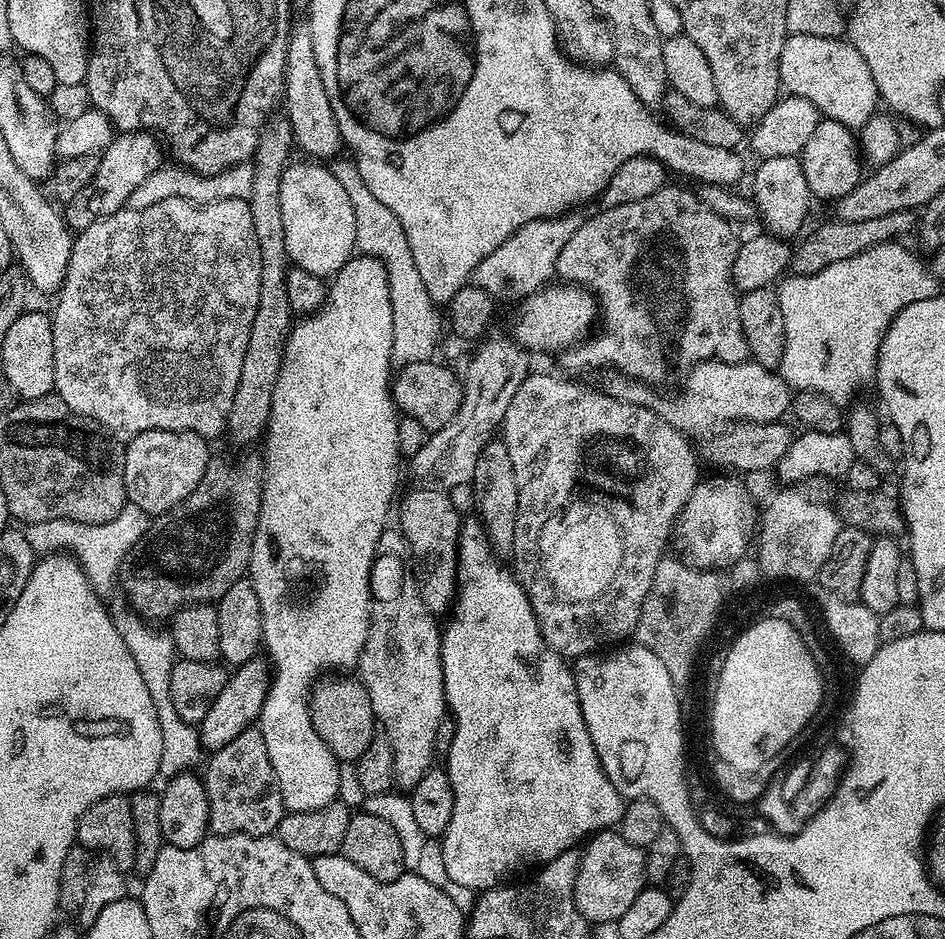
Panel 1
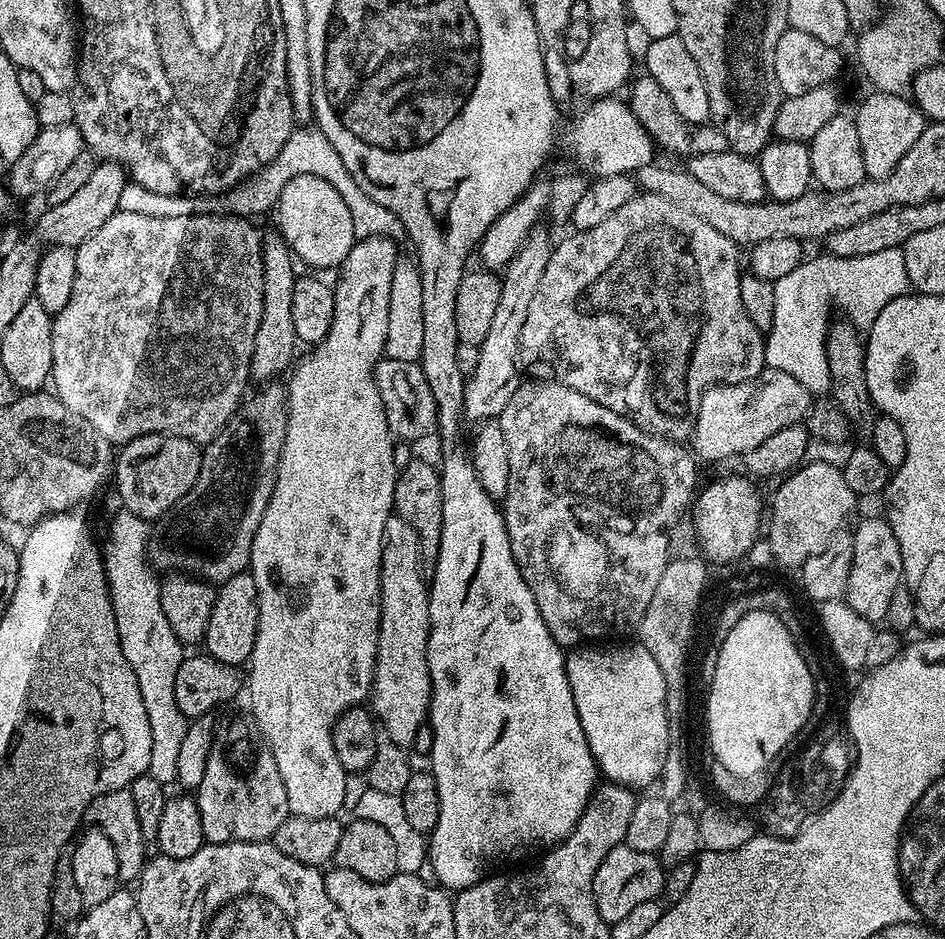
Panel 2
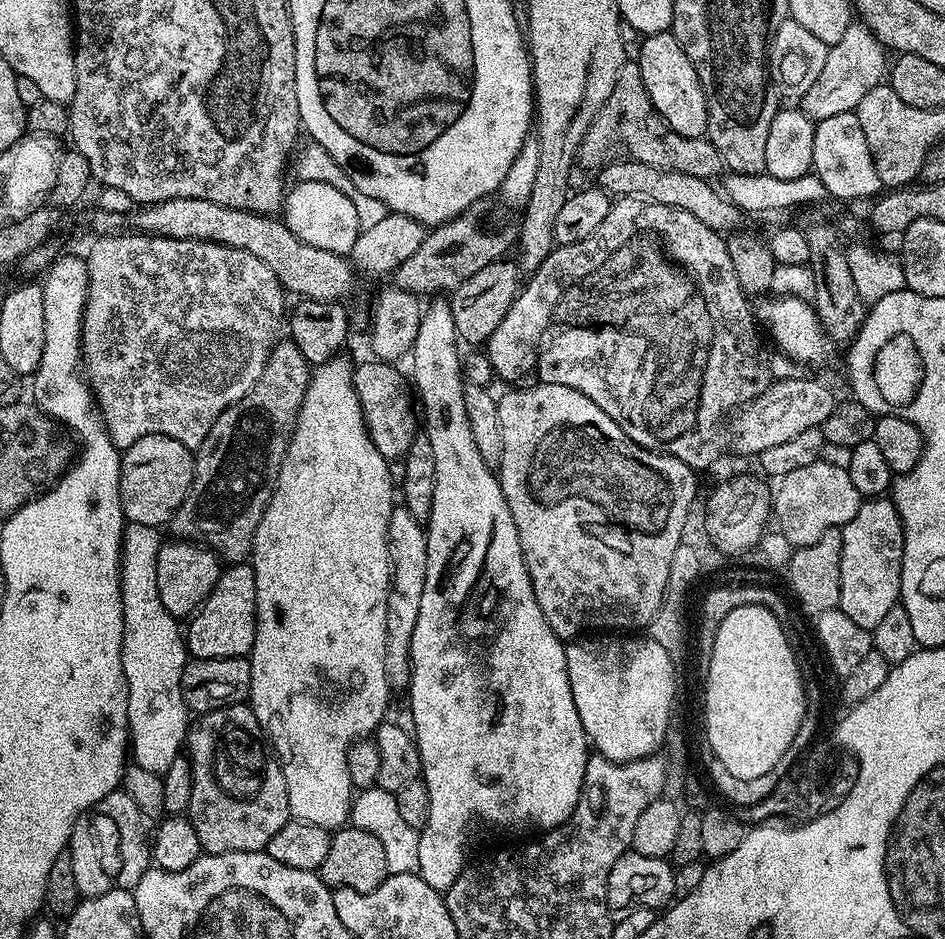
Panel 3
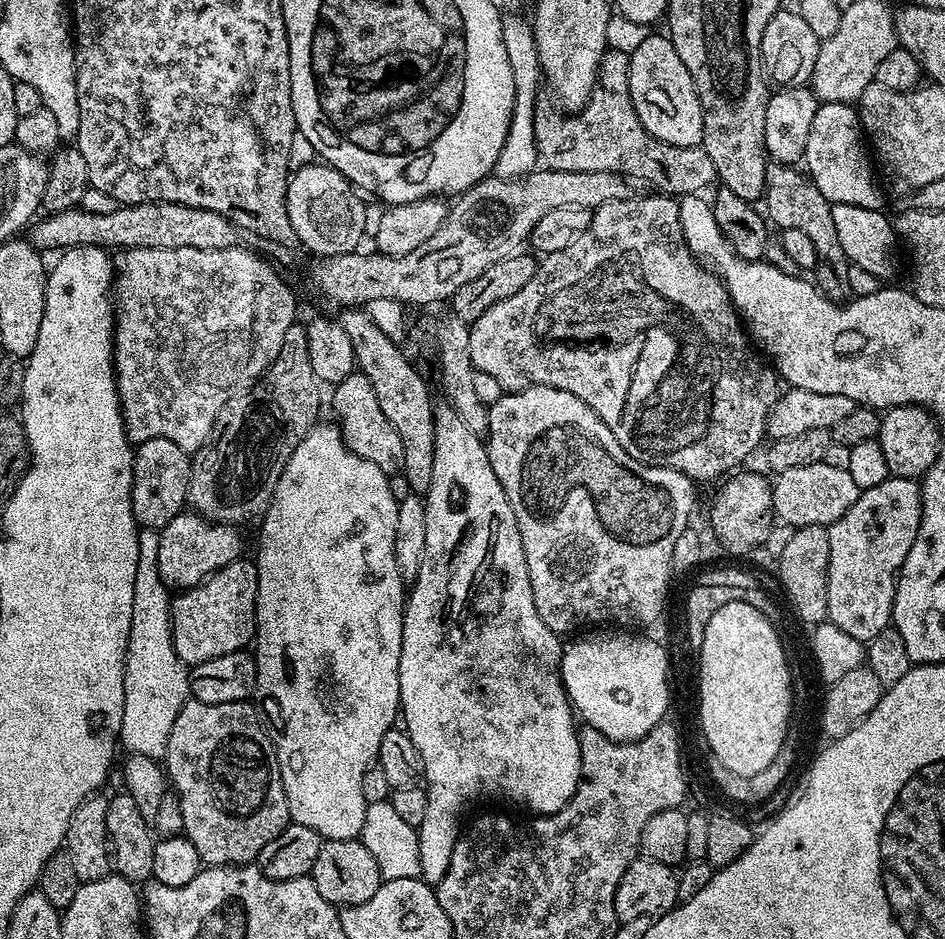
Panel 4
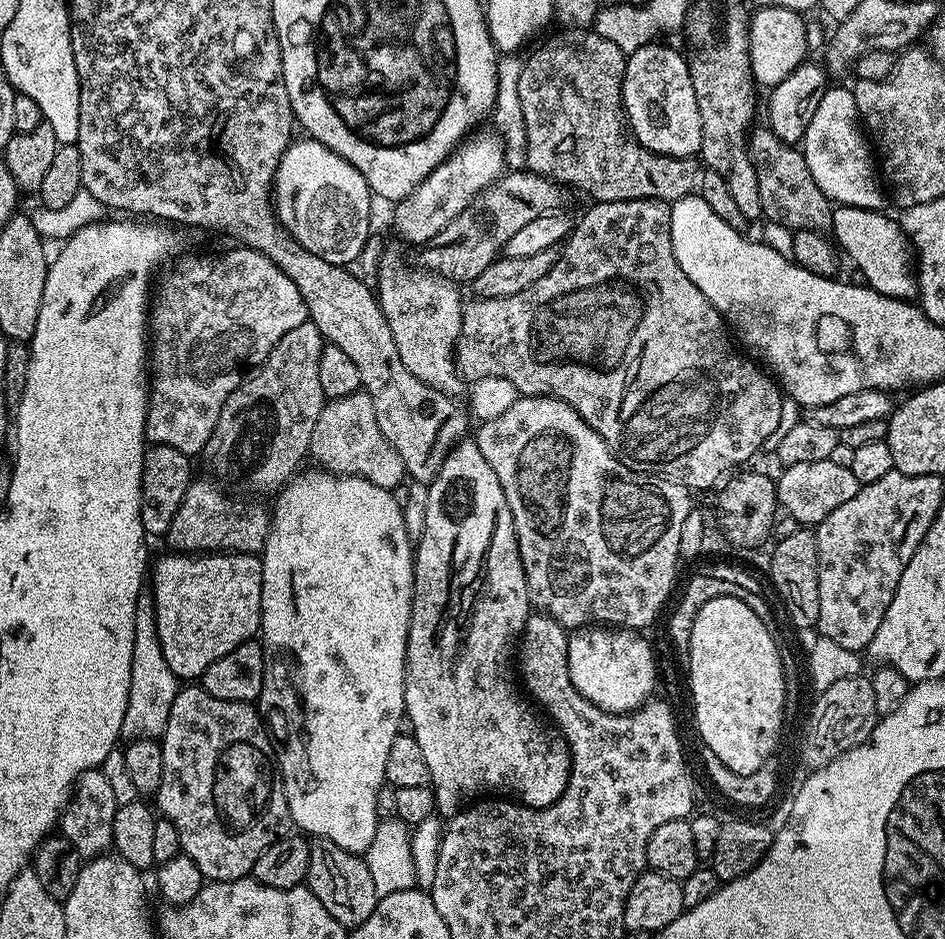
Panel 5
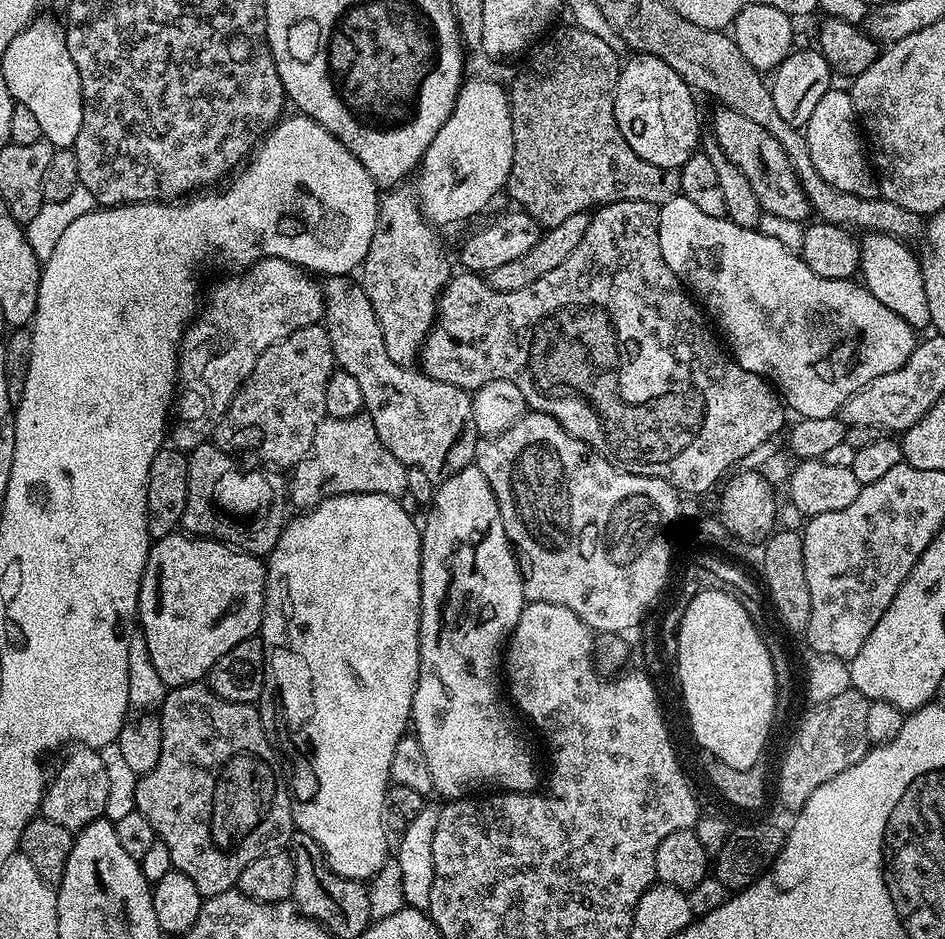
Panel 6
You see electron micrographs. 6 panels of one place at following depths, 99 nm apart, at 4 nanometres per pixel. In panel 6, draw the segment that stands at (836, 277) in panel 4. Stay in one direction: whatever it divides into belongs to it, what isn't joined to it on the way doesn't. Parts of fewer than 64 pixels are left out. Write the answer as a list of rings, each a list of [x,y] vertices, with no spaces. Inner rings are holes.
[[[723,106],[715,110],[717,112],[712,116],[711,135],[716,137],[718,146],[722,146],[728,160],[734,162],[734,166],[738,166],[742,174],[746,174],[750,190],[754,190],[755,196],[758,197],[761,213],[778,218],[790,218],[797,222],[807,221],[813,215],[812,207],[806,198],[806,190],[802,190],[800,179],[790,166],[790,158],[786,150],[782,150],[778,138],[762,130],[758,122],[750,122],[750,118],[745,118],[734,110]]]

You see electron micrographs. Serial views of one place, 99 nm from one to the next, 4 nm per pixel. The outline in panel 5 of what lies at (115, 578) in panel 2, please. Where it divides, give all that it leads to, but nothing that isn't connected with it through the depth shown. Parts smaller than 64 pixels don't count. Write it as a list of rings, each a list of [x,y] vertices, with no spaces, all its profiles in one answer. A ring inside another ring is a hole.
[[[141,594],[136,603],[134,658],[130,666],[130,694],[120,731],[121,737],[128,742],[163,737],[164,727],[170,718],[170,706],[180,693],[181,687],[181,681],[177,680],[170,666],[166,666],[166,658],[162,658],[162,642],[158,642],[156,615],[152,609],[151,595]]]

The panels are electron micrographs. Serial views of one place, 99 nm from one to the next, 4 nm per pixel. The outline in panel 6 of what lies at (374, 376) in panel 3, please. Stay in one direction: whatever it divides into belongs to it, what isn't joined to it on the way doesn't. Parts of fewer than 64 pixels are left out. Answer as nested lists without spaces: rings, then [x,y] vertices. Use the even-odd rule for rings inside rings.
[[[367,414],[351,416],[350,418],[334,418],[328,416],[314,430],[314,438],[310,442],[310,450],[294,466],[290,476],[290,504],[296,510],[311,510],[317,504],[332,496],[341,496],[351,492],[369,492],[370,494],[386,494],[400,497],[407,490],[407,472],[402,462],[382,446],[382,438],[378,438],[378,430],[374,430],[374,422]]]

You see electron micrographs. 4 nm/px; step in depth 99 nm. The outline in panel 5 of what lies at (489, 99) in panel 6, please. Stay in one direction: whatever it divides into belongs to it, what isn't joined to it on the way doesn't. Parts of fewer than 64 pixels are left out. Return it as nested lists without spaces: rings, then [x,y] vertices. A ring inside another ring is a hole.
[[[495,131],[469,135],[460,147],[412,191],[405,200],[395,201],[392,224],[408,244],[423,246],[434,234],[446,230],[483,188],[490,186],[506,171],[504,141]]]

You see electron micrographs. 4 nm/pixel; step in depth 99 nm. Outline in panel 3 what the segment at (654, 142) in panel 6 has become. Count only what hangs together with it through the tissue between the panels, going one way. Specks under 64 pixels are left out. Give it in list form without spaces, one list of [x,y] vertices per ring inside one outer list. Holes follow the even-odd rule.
[[[666,31],[644,36],[639,44],[640,73],[646,94],[650,94],[652,108],[667,122],[670,130],[683,136],[704,136],[708,130],[708,107],[702,82],[698,82],[698,70],[694,70],[690,58],[686,58],[686,50],[682,50],[678,38]]]

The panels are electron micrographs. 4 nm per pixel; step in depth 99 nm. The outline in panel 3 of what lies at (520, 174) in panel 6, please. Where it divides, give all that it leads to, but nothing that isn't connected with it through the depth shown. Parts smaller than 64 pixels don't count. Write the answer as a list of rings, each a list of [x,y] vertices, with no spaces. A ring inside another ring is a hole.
[[[632,58],[625,59],[622,70],[618,70],[614,90],[610,90],[610,98],[606,98],[602,110],[586,130],[580,143],[579,163],[593,170],[599,169],[617,155],[619,144],[628,151],[625,153],[629,160],[646,162],[646,166],[658,166],[678,174],[690,174],[706,181],[711,181],[712,176],[719,177],[724,168],[722,154],[718,154],[707,138],[683,136],[670,130],[667,122],[652,108],[650,94],[646,94],[646,86],[642,82],[640,65]]]

